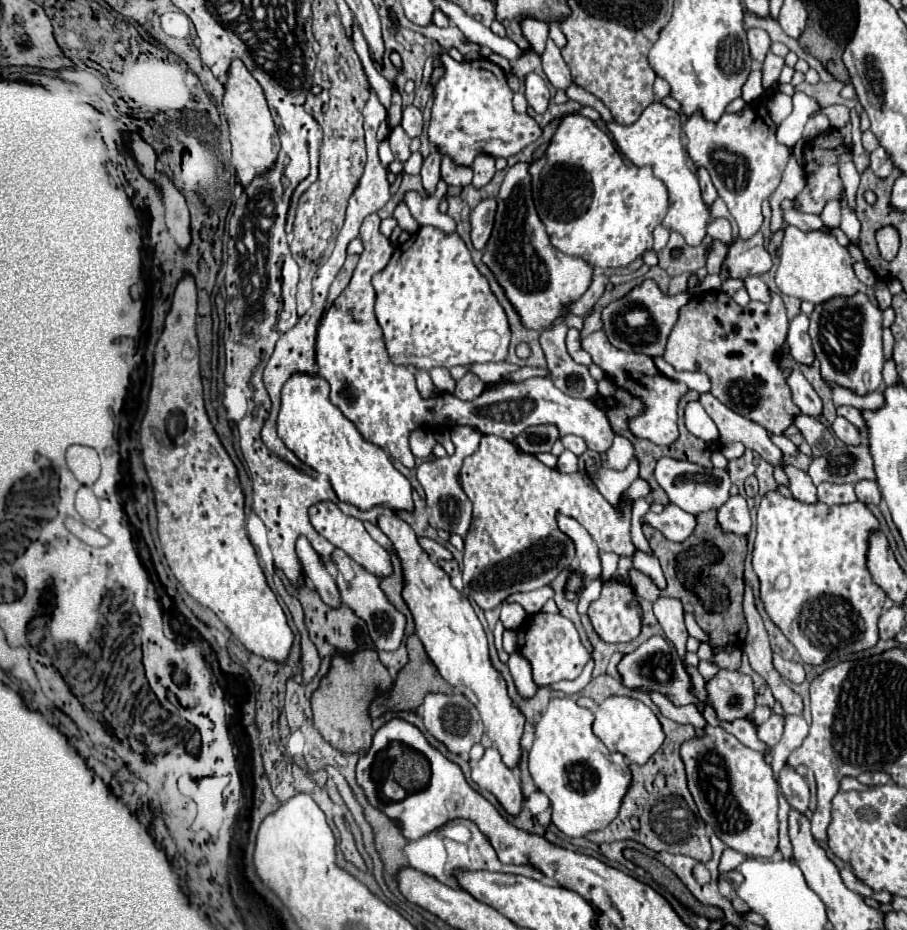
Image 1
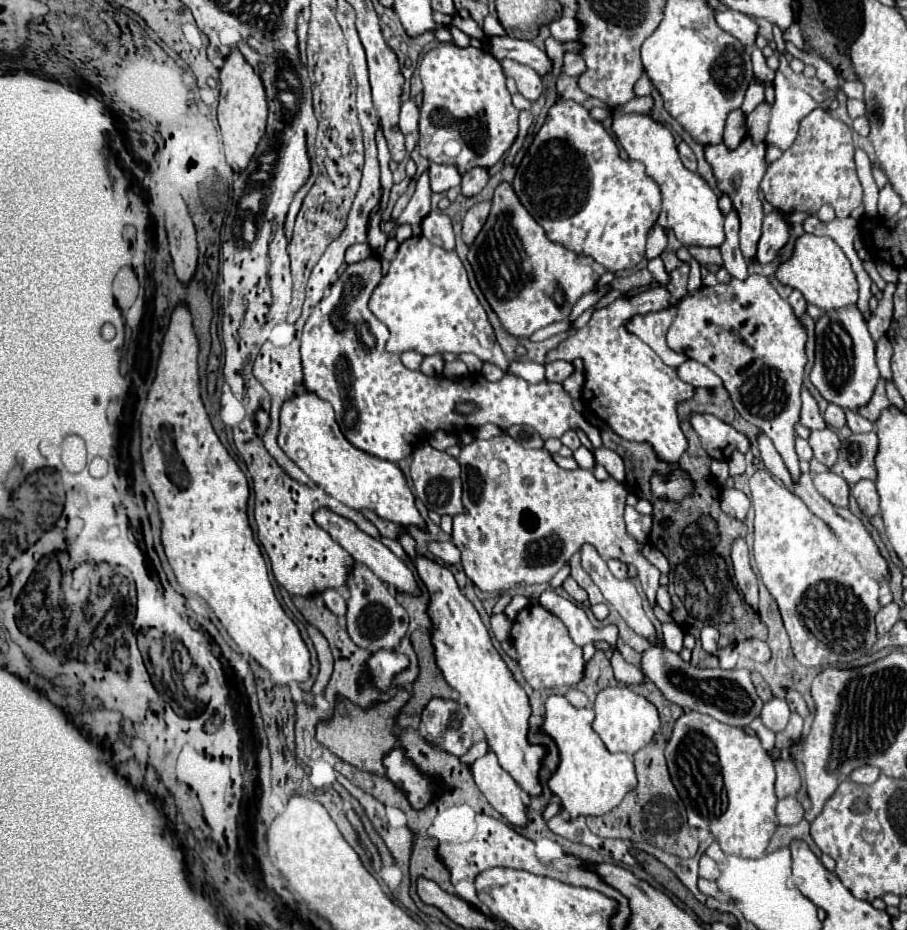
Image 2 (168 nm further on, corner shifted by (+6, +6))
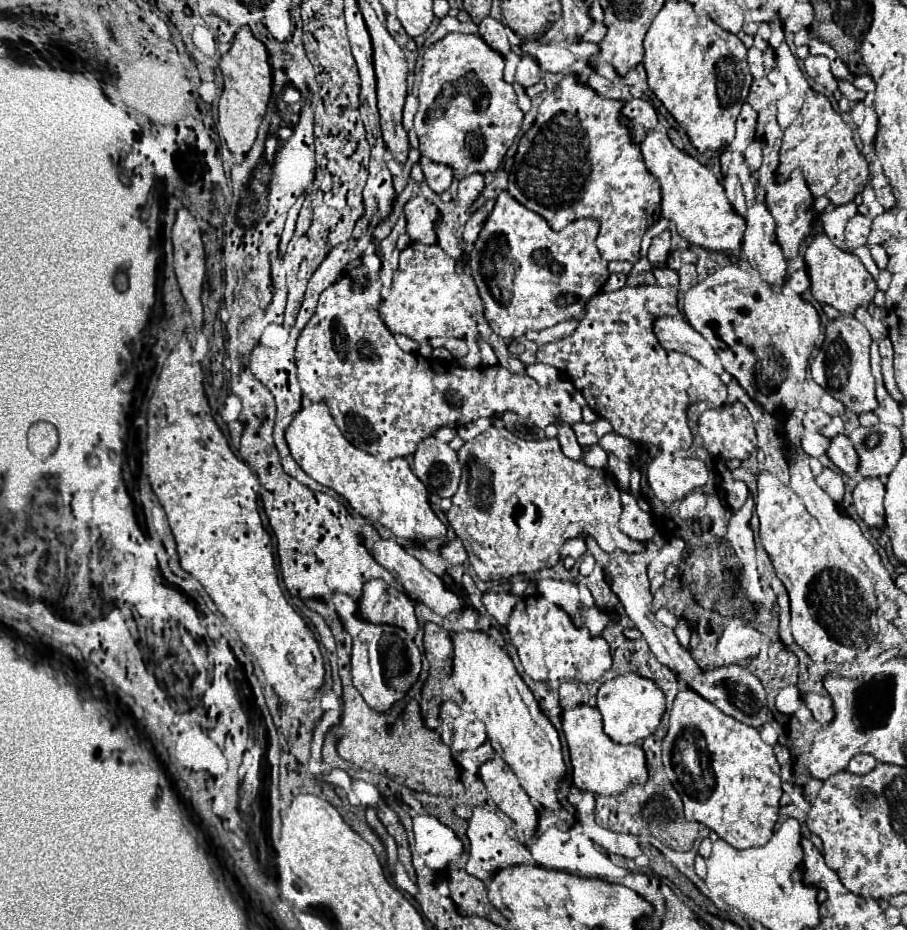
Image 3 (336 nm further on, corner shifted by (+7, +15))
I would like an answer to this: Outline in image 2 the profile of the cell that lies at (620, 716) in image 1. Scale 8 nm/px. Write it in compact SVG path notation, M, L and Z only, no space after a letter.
M628 686L604 688L596 696L594 710L596 710L596 720L594 720L592 728L602 738L602 742L606 744L606 748L610 752L636 754L660 730L660 716L658 716L656 706L652 702L648 702L644 696L632 692Z

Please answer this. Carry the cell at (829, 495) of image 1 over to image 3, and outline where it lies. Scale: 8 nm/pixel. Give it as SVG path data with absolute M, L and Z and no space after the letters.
M821 467L821 471L815 475L815 481L819 483L819 487L837 503L843 501L845 495L845 481L841 477L841 473L833 467Z

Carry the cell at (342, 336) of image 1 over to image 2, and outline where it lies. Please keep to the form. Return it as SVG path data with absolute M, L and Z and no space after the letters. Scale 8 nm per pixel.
M376 256L350 264L314 306L302 332L300 354L304 386L334 406L336 422L352 446L376 458L400 462L410 456L416 442L436 430L460 434L488 422L502 430L508 430L512 424L528 424L536 428L542 440L552 436L560 438L568 430L582 428L595 449L602 446L598 428L574 410L572 398L562 384L548 380L528 384L510 372L498 382L488 382L482 374L452 380L408 370L398 354L386 352L388 328L368 308L368 300L380 284L380 278L380 262Z

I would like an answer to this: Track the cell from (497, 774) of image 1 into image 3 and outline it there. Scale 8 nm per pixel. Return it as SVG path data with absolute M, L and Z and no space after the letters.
M491 755L479 765L479 777L499 809L517 823L517 829L531 833L535 829L537 809L513 769L499 755Z

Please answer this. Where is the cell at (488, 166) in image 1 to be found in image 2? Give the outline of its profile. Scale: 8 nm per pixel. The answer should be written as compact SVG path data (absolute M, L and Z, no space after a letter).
M472 168L468 174L462 176L462 194L466 198L476 196L488 182L488 172L484 168Z

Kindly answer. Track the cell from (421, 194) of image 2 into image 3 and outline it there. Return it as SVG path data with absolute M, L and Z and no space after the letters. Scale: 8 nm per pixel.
M421 193L413 195L403 207L403 215L407 219L407 233L411 239L425 243L433 241L431 225L435 223L439 211L427 197L423 197Z

